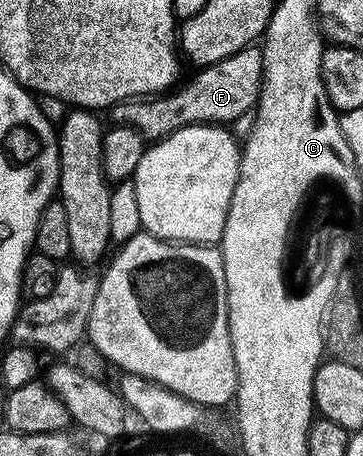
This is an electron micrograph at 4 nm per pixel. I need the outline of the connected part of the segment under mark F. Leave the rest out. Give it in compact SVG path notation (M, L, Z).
M252 48L237 52L237 56L221 60L221 64L200 69L196 74L199 74L196 78L191 78L188 82L186 79L182 85L168 93L120 102L110 111L110 121L139 130L151 144L164 142L177 132L194 126L230 127L258 107L259 98L263 95L265 76L263 51Z

